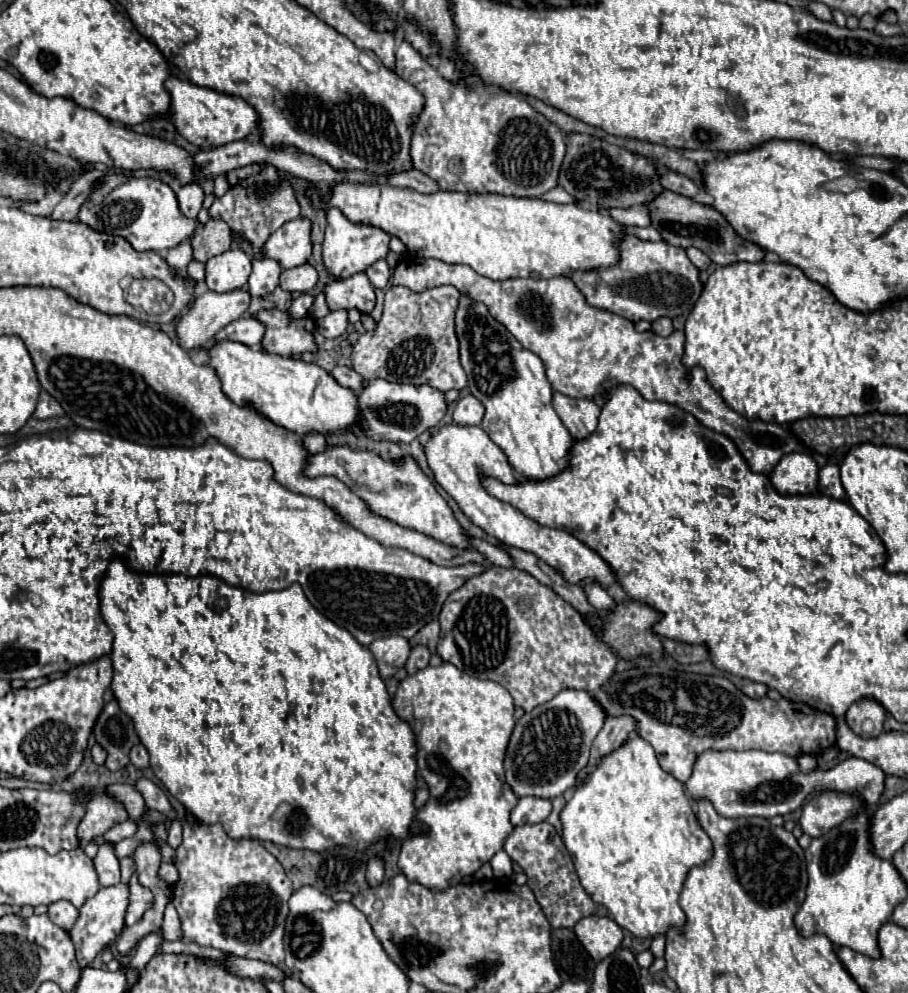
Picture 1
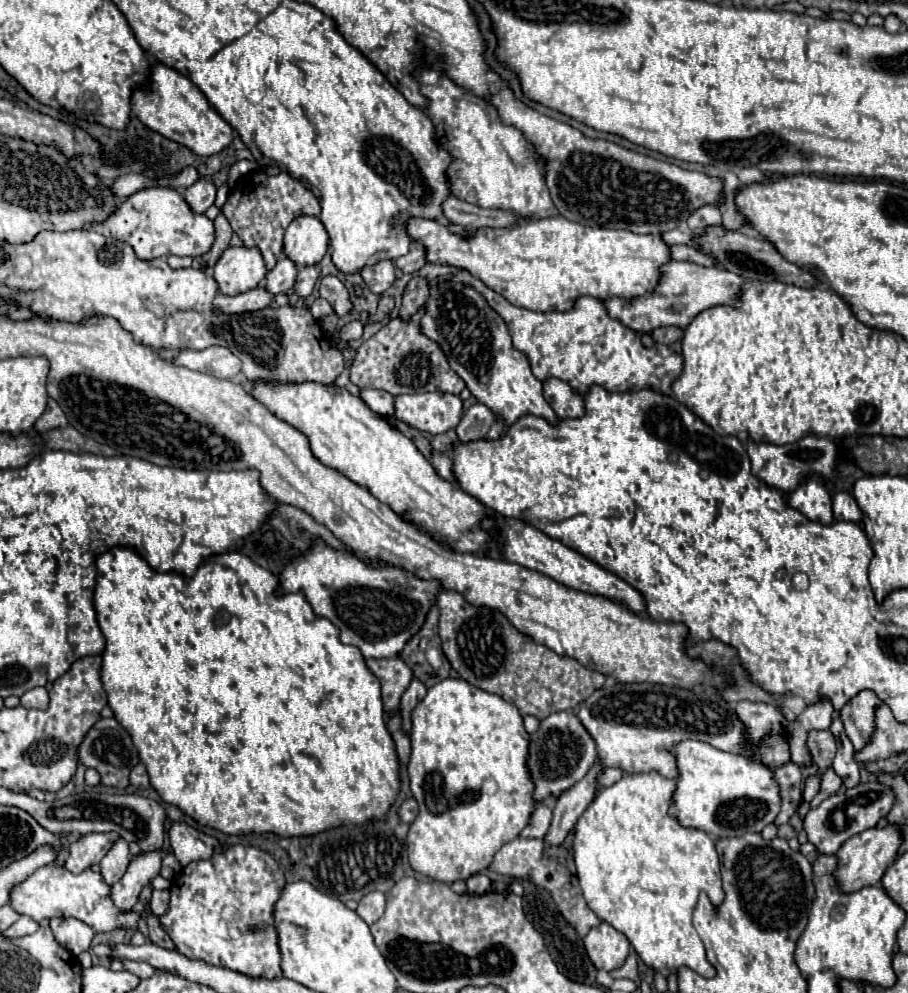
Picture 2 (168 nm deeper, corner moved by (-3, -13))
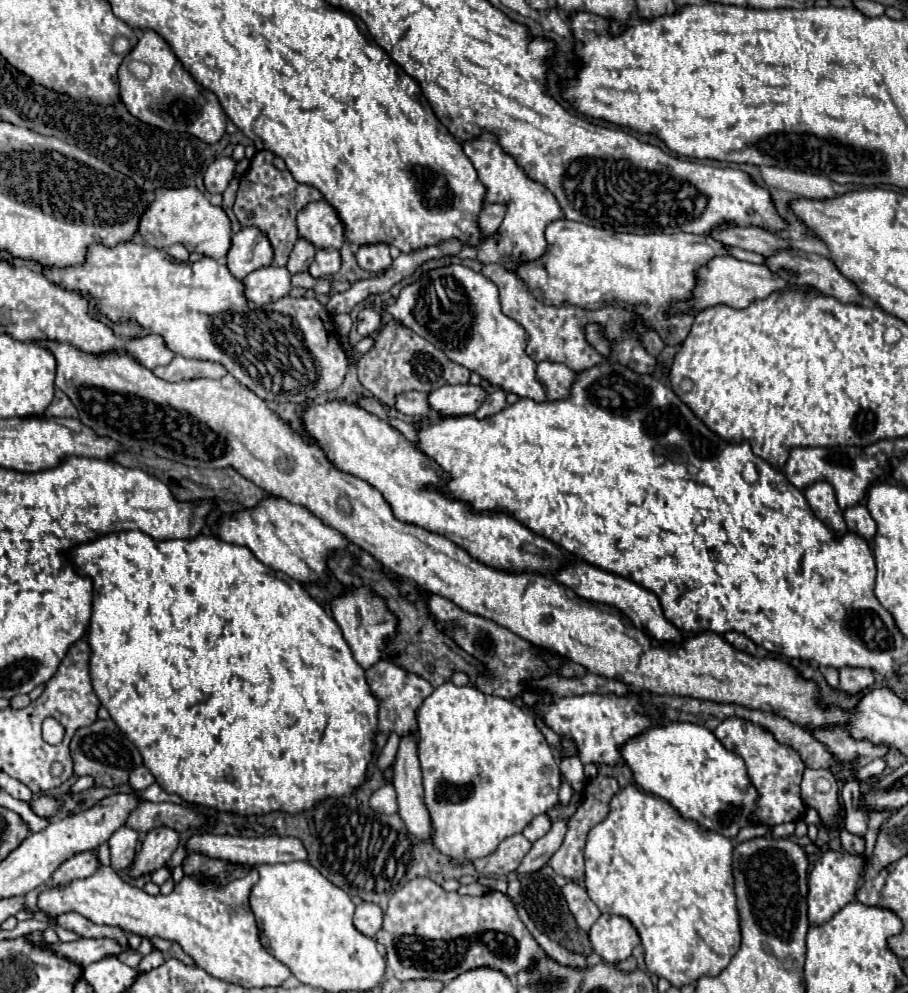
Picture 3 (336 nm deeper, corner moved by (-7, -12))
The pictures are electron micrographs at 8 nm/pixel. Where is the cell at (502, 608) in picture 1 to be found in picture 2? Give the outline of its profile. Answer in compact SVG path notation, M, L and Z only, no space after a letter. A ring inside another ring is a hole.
M454 590L438 592L436 604L440 608L438 634L452 668L468 684L512 702L522 716L532 714L542 720L560 710L574 710L606 680L604 674L584 668L574 658L558 656L550 648L534 644L512 628L502 612L476 608Z

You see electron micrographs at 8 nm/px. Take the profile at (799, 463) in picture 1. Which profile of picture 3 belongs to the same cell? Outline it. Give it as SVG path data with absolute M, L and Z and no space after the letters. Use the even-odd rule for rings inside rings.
M816 481L814 485L806 487L804 497L808 501L808 505L812 507L814 515L826 523L830 529L834 529L838 535L846 533L846 523L842 517L842 509L836 503L836 495L832 491L832 487L824 481Z

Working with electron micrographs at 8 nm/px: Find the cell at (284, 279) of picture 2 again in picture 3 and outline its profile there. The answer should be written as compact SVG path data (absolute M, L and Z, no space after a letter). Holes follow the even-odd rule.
M298 239L290 253L286 269L290 271L290 275L298 275L310 267L314 255L316 255L316 247L312 247L306 239Z

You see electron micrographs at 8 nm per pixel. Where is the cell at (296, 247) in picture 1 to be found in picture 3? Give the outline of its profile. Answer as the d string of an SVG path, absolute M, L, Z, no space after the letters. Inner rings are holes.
M326 201L308 203L300 211L298 233L316 249L340 249L344 243L344 225Z

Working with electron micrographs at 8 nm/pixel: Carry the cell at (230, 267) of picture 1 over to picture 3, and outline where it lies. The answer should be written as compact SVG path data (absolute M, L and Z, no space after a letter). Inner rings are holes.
M246 227L232 237L232 247L226 255L226 267L238 281L242 281L248 273L268 265L272 265L272 247L262 231Z

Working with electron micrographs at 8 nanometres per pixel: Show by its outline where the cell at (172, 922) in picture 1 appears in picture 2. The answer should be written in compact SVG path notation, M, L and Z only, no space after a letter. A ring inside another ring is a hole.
M152 890L150 910L152 910L156 916L160 916L160 914L166 912L168 902L170 902L170 892L168 892L168 890Z

